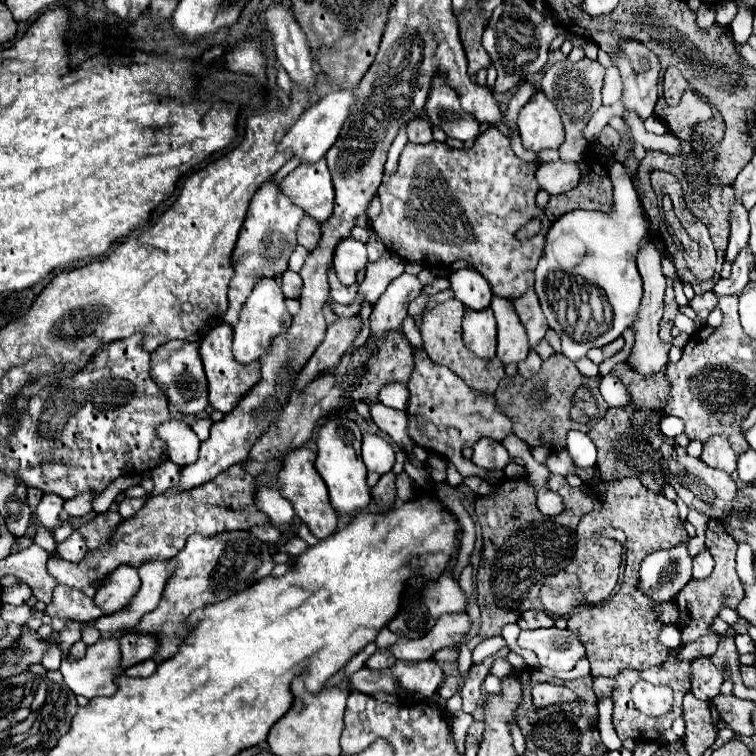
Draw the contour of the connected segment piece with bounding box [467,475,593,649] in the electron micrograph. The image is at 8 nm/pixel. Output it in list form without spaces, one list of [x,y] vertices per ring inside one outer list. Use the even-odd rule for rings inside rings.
[[[551,475],[549,477],[549,489],[553,489],[555,493],[559,493],[565,501],[565,509],[563,513],[559,513],[557,517],[545,517],[543,513],[539,513],[537,509],[537,493],[533,493],[533,485],[529,485],[529,481],[521,479],[505,479],[503,483],[499,483],[495,487],[493,495],[487,497],[477,497],[475,501],[475,515],[483,527],[483,549],[481,549],[481,563],[477,569],[477,603],[481,609],[481,631],[475,639],[471,639],[467,643],[469,649],[475,649],[477,643],[481,643],[483,639],[501,635],[501,629],[509,623],[517,623],[517,619],[521,617],[523,611],[527,609],[541,609],[539,603],[539,587],[545,581],[545,577],[557,573],[559,569],[565,569],[575,553],[575,529],[579,519],[589,513],[593,509],[593,497],[587,485],[581,487],[571,487],[563,475]],[[519,509],[521,517],[513,519],[511,513]]]

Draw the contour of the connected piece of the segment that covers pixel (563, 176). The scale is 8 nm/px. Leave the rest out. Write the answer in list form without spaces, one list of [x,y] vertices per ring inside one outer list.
[[[551,161],[541,163],[535,173],[541,189],[545,189],[551,195],[567,193],[573,187],[577,187],[581,179],[581,167],[573,161]]]

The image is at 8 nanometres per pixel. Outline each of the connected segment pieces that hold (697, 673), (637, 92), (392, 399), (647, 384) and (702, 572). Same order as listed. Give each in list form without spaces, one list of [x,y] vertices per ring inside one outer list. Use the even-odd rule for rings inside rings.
[[[697,657],[691,663],[691,683],[693,683],[691,691],[695,693],[695,697],[709,701],[715,695],[719,695],[719,687],[723,679],[707,657]]]
[[[619,41],[619,51],[617,53],[609,53],[609,57],[613,59],[615,67],[621,73],[621,81],[623,81],[623,97],[621,103],[625,105],[627,111],[633,111],[641,117],[641,121],[649,119],[653,115],[653,107],[657,103],[657,87],[659,87],[659,71],[661,71],[661,63],[659,57],[655,53],[651,53],[645,45],[641,45],[641,41]]]
[[[389,383],[389,385],[385,385],[385,387],[379,391],[379,397],[381,397],[381,403],[385,403],[387,407],[405,409],[407,399],[409,399],[409,391],[407,391],[405,385]]]
[[[623,361],[611,369],[611,375],[625,385],[631,403],[625,407],[609,407],[605,417],[601,417],[589,431],[589,437],[599,453],[599,477],[603,481],[637,477],[647,489],[657,493],[661,493],[665,485],[671,485],[689,509],[707,513],[711,519],[723,519],[729,513],[731,501],[737,493],[737,485],[731,475],[721,469],[707,467],[701,459],[691,457],[675,443],[675,439],[665,437],[659,429],[659,423],[665,417],[665,401],[669,401],[669,379],[665,377],[665,371],[659,371],[651,377],[641,377],[641,373]]]
[[[703,549],[695,559],[693,559],[693,577],[695,579],[705,579],[713,571],[713,557],[707,549]]]

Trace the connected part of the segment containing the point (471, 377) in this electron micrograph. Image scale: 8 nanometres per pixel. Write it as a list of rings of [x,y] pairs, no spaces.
[[[455,297],[443,303],[437,303],[433,309],[427,309],[423,315],[423,325],[421,325],[421,337],[423,337],[423,347],[427,355],[439,363],[449,367],[453,373],[457,373],[469,387],[473,387],[479,393],[493,393],[499,385],[499,381],[505,377],[505,371],[501,367],[501,361],[497,357],[493,359],[477,359],[469,349],[465,349],[461,341],[461,323],[465,315],[465,305],[457,301]]]

